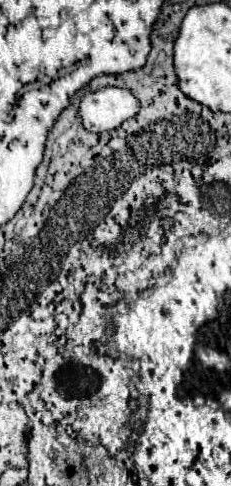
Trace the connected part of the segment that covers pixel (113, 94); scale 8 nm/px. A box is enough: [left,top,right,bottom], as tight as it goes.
[80,88,138,132]

